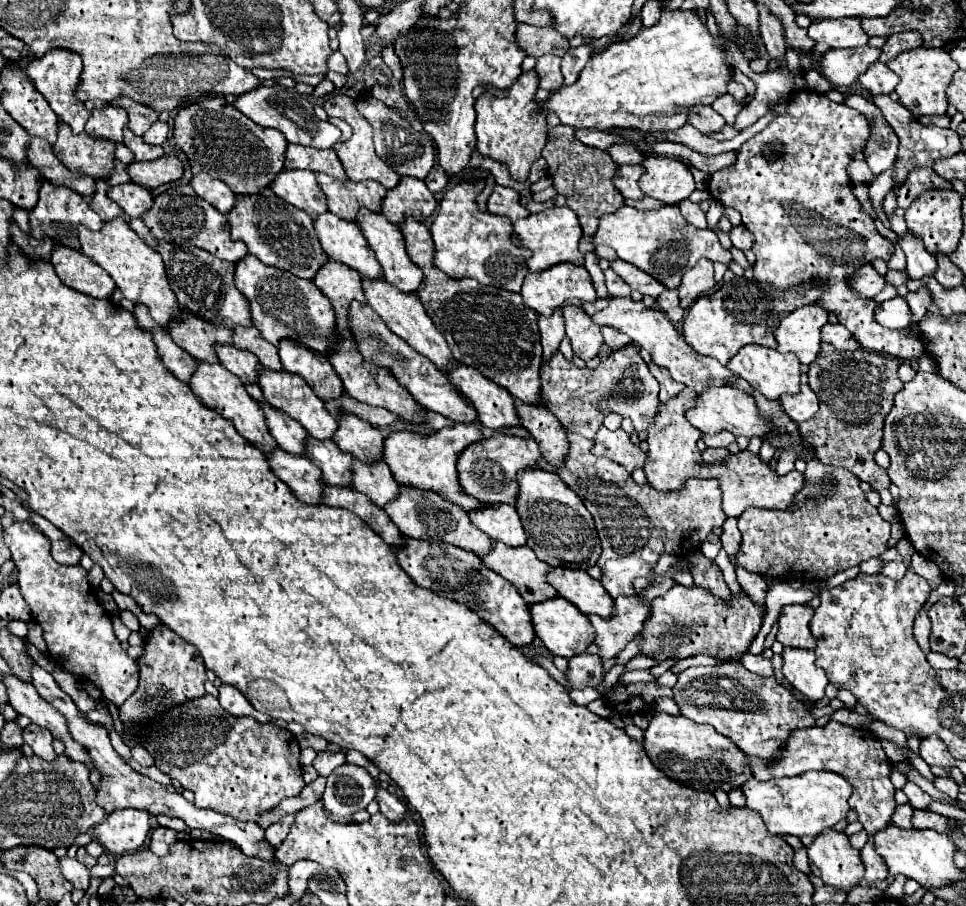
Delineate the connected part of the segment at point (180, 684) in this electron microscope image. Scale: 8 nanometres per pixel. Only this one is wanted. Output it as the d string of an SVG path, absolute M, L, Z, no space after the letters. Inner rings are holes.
M170 628L154 630L148 636L144 644L144 654L138 658L138 668L140 668L140 684L136 692L122 706L118 706L120 722L124 726L124 742L130 748L142 746L142 738L136 732L148 726L150 722L148 718L152 718L152 714L148 712L166 712L174 706L180 706L206 694L204 692L206 668L200 654Z

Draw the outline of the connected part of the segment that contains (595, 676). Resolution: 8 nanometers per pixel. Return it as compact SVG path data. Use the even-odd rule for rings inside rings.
M578 654L578 656L568 658L566 680L568 680L570 688L586 688L586 686L600 688L602 678L604 678L604 672L602 672L600 656Z

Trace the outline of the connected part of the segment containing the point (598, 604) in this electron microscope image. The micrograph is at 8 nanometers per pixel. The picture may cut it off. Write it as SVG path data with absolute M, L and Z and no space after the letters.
M554 566L546 574L552 588L558 596L572 602L584 614L598 614L602 618L612 616L614 600L608 598L608 592L600 586L598 580L586 574L586 570L572 570L566 566Z

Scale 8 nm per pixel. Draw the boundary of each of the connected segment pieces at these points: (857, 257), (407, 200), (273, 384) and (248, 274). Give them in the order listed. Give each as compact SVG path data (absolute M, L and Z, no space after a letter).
M800 90L800 94L792 96L788 112L784 116L774 118L768 128L742 144L742 148L738 150L738 160L732 168L724 168L712 174L708 190L712 198L722 202L724 206L736 208L742 214L742 224L752 232L752 252L756 254L754 278L758 282L768 282L780 292L788 292L808 280L824 284L822 296L814 304L836 314L838 322L852 332L852 336L864 350L912 360L926 352L924 342L910 336L908 330L890 330L880 326L874 318L878 304L872 298L862 298L852 286L848 286L848 278L862 266L862 260L866 260L862 250L894 250L892 242L878 234L874 220L862 210L846 174L846 166L852 158L850 154L854 150L862 150L864 142L868 140L868 130L868 120L858 110L836 104L824 94Z
M402 176L398 186L388 190L380 204L382 214L394 224L402 222L404 214L412 214L416 220L422 222L434 212L436 206L438 202L434 194L426 188L422 180L412 176Z
M260 364L260 368L258 368L258 376L260 376L260 378L258 378L258 384L260 384L262 392L264 392L264 398L266 398L274 408L278 408L278 410L286 412L288 416L292 416L294 420L298 420L298 422L306 428L308 434L312 434L314 438L330 438L330 436L334 434L334 430L336 430L336 420L334 420L334 416L326 410L324 400L320 400L320 398L312 392L312 388L304 382L304 378L300 378L300 376L296 376L296 374L290 374L290 372L272 372L272 370L268 370L268 368L262 366L262 364Z
M248 254L240 262L236 262L234 284L250 302L252 324L268 342L278 346L282 338L292 338L302 346L312 348L314 352L330 352L332 344L336 342L334 314L328 298L324 298L324 294L316 290L312 280L304 280L286 270L266 266L258 258L252 258Z

